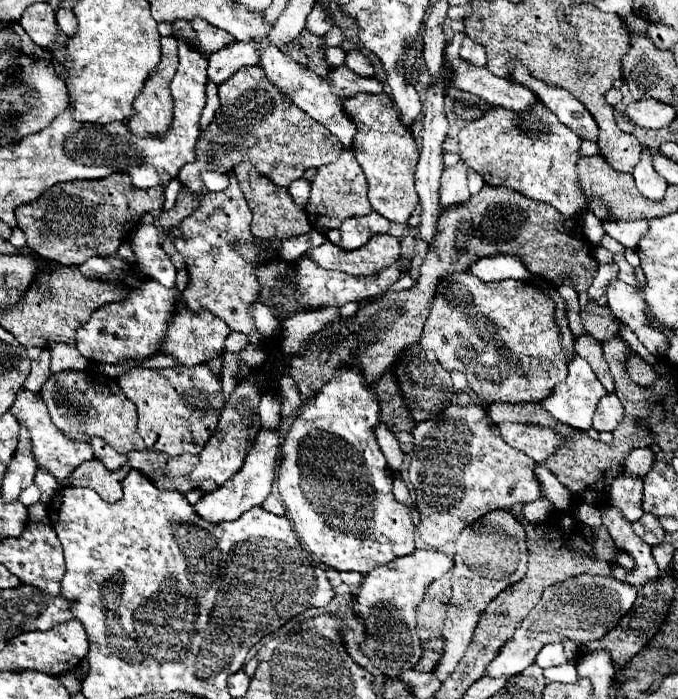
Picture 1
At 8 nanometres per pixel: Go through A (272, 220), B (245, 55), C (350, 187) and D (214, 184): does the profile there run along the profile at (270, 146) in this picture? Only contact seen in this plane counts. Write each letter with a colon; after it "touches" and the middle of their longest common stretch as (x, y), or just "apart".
A: touches (260, 173)
B: touches (237, 71)
C: touches (332, 162)
D: touches (211, 172)

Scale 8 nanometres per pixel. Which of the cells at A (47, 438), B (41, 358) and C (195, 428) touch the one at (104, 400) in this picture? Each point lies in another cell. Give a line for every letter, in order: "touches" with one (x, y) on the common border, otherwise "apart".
A: touches (56, 425)
B: touches (44, 383)
C: touches (136, 412)

